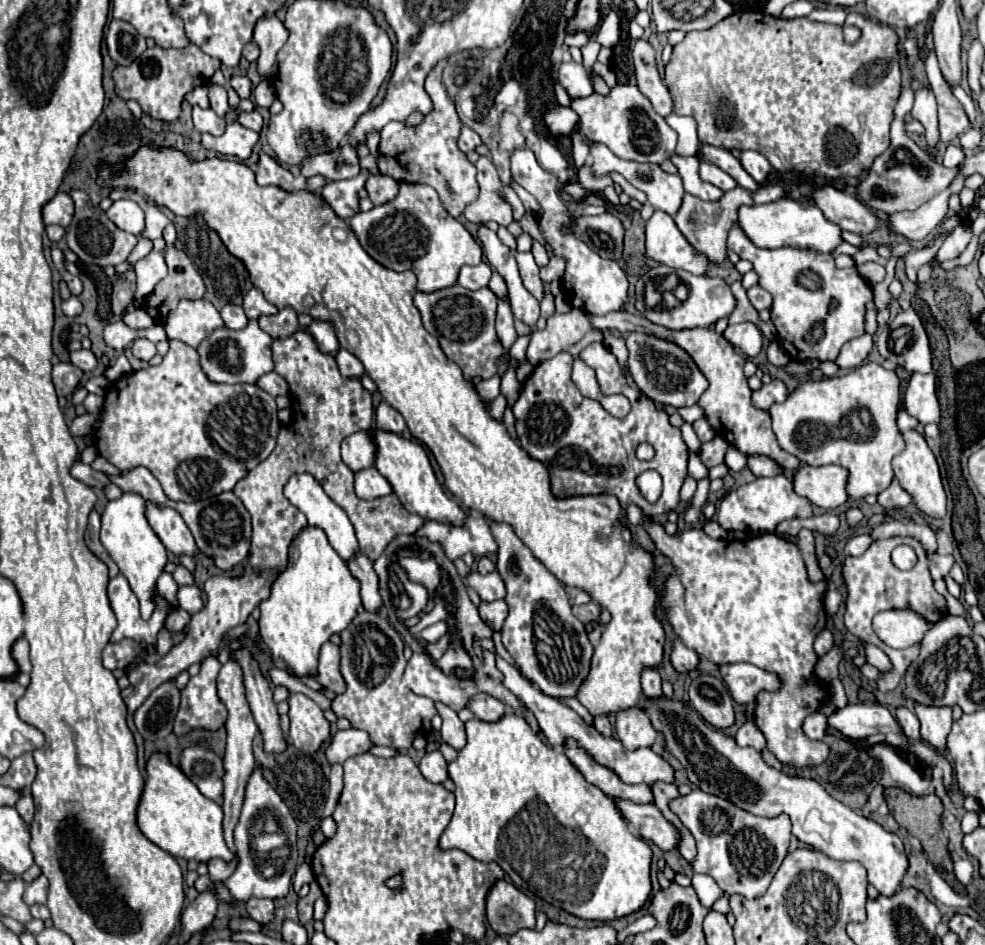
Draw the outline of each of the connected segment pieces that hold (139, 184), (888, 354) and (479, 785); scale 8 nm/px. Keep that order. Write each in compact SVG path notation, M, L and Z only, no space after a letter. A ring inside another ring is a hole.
M140 148L128 160L126 168L118 170L118 174L110 174L112 168L102 168L100 184L144 192L156 206L164 206L176 216L202 214L206 224L220 234L230 254L244 262L252 284L264 292L264 298L270 304L280 310L290 306L298 314L310 314L314 320L324 320L334 326L340 346L348 348L348 352L352 352L364 364L366 374L376 382L384 400L404 416L412 436L420 444L426 444L434 454L442 474L446 472L444 486L452 492L452 496L468 510L476 510L490 520L510 524L516 536L562 584L586 590L594 602L610 610L612 620L606 624L600 644L594 648L590 672L580 684L576 698L592 716L608 716L634 708L642 696L640 672L644 666L658 666L662 662L664 646L664 630L654 616L658 594L650 588L652 554L644 548L632 546L630 530L620 524L622 508L614 496L574 496L564 500L552 496L548 470L544 464L532 460L520 448L520 444L508 436L504 422L490 416L484 400L462 376L458 364L446 358L438 340L422 326L420 312L412 302L416 294L414 272L394 272L374 262L356 240L350 226L322 202L320 194L310 194L308 190L284 192L276 186L258 186L254 172L236 160L208 158L202 162L190 162L186 154L172 148ZM336 228L346 232L344 240L334 238L332 232ZM348 328L358 332L358 346L348 344L344 336Z
M902 310L884 330L880 330L878 352L908 372L932 372L932 352L922 320L914 310Z
M508 712L498 722L482 722L474 718L466 722L466 734L468 744L458 752L458 758L448 764L448 776L456 786L454 790L456 810L440 838L440 848L444 850L458 848L480 862L496 860L520 890L530 894L534 892L552 906L556 908L560 906L568 914L584 920L596 922L618 920L638 912L646 904L652 892L650 844L630 832L630 826L620 816L612 798L608 798L602 790L588 784L584 776L570 764L564 752L556 752L554 748L544 744L532 732L526 720L512 712ZM554 826L556 836L548 832L548 828Z

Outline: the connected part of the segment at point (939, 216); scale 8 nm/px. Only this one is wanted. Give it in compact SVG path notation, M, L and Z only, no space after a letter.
M958 172L958 176L952 180L952 184L944 192L940 192L938 196L934 196L932 200L922 204L918 210L892 214L890 216L890 228L894 232L902 234L908 240L922 240L922 238L926 238L946 218L948 198L952 194L958 194L964 188L964 180L966 180L966 176L962 176L962 172Z

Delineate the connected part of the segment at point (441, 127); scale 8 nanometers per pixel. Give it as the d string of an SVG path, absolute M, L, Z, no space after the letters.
M442 64L434 68L434 72L426 80L426 90L434 102L434 112L426 114L426 122L406 128L402 122L390 122L380 132L378 146L378 168L382 174L392 176L396 182L420 182L432 186L448 210L450 216L462 214L464 206L476 200L478 184L476 184L476 168L468 162L466 154L460 152L456 138L460 132L460 118L456 114L454 102L448 98L442 86Z

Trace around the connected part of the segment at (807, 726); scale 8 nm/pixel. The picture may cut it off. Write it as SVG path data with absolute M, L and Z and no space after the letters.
M820 712L810 714L810 716L804 720L802 728L804 728L804 734L806 734L808 738L812 738L812 740L822 740L824 734L826 734L826 728L828 728L828 716L826 716L826 714L820 714Z

